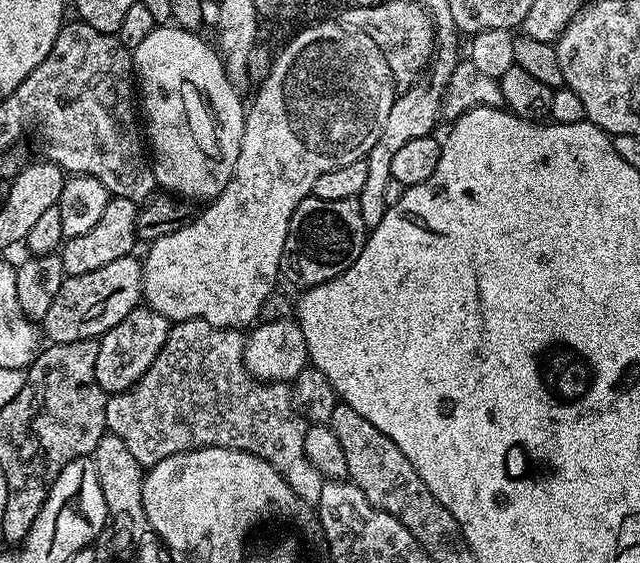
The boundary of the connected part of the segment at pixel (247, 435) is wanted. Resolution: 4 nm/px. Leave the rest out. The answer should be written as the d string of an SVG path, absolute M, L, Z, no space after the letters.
M201 318L175 323L169 329L164 350L158 352L154 364L150 364L150 368L126 392L109 397L106 404L108 430L130 448L134 460L145 468L166 460L166 456L191 452L203 446L242 444L243 450L270 463L274 472L294 488L294 496L298 496L305 507L315 507L326 479L306 456L306 423L285 383L261 382L252 377L244 363L245 341L245 335L239 329L215 326Z

